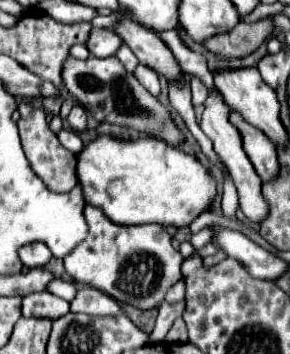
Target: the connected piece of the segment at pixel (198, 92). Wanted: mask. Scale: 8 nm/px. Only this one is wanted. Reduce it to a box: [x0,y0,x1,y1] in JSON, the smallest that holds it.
[191,76,209,106]

